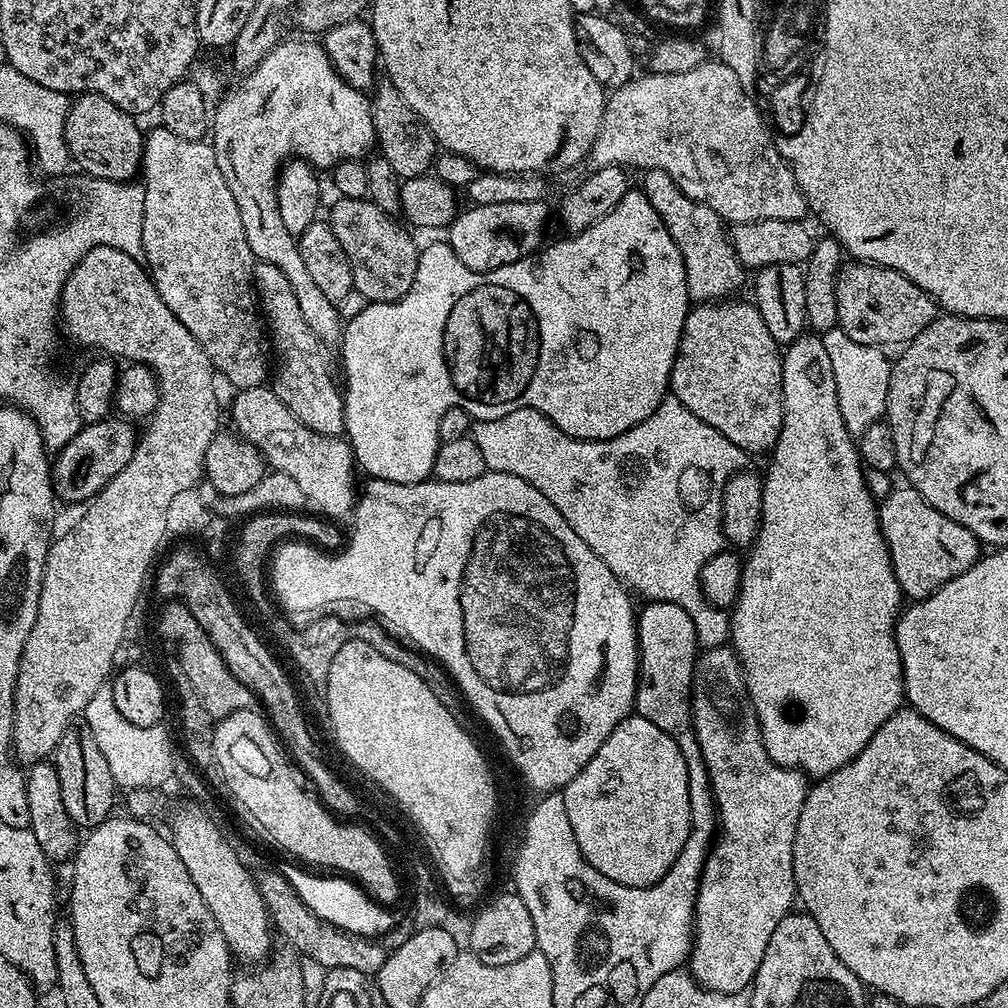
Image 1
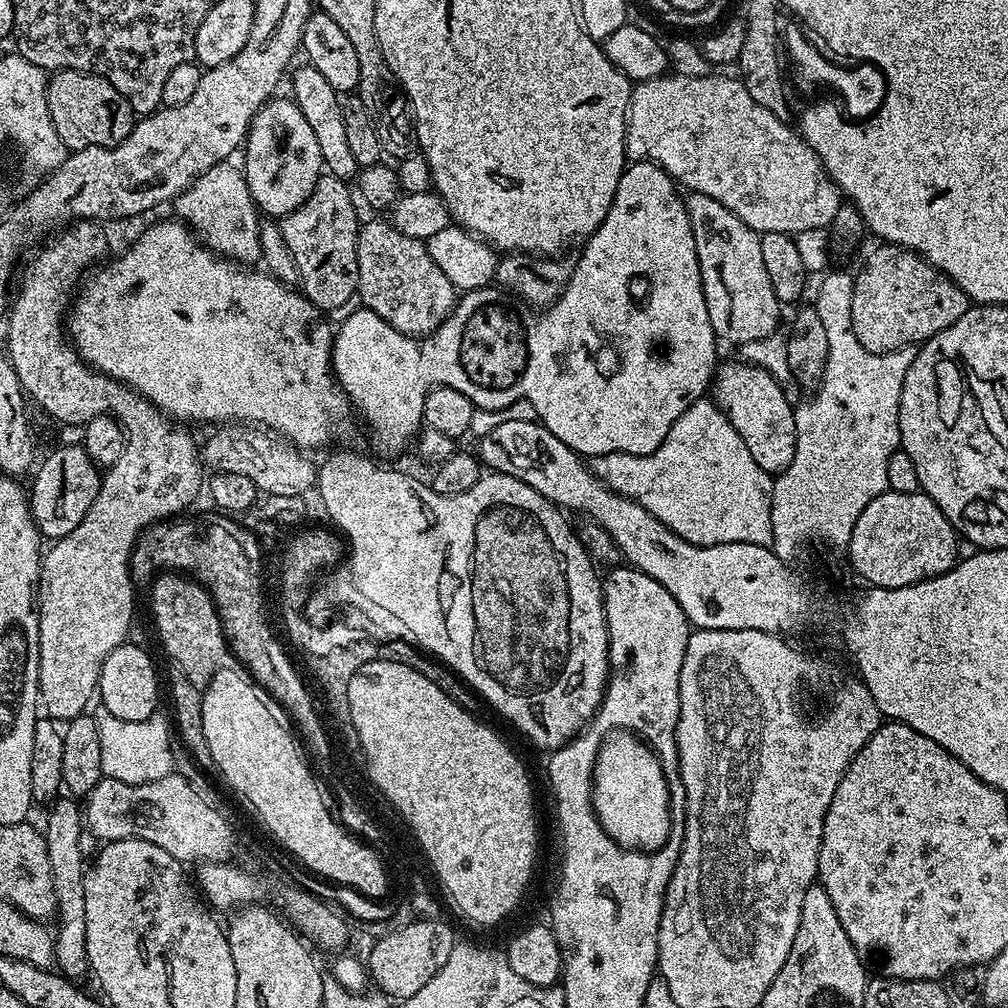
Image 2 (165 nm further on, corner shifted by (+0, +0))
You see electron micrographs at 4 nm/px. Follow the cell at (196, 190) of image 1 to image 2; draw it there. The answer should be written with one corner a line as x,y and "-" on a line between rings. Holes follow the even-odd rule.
232,162
210,166
190,186
176,197
175,215
192,229
197,240
221,258
252,266
260,260
260,230
258,209
248,189
243,171

